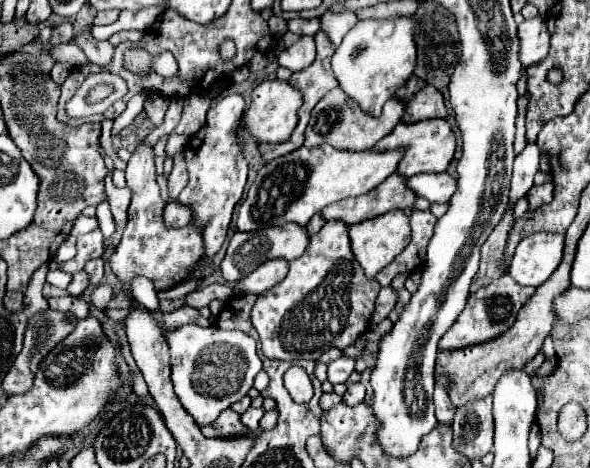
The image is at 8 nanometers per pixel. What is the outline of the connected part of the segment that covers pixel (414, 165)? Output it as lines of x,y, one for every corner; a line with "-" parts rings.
426,119
420,123
398,123
396,129
376,143
376,151
388,151
408,147
404,159
398,165
398,173
412,177
416,173
444,173
448,171
456,153
456,135
446,119

